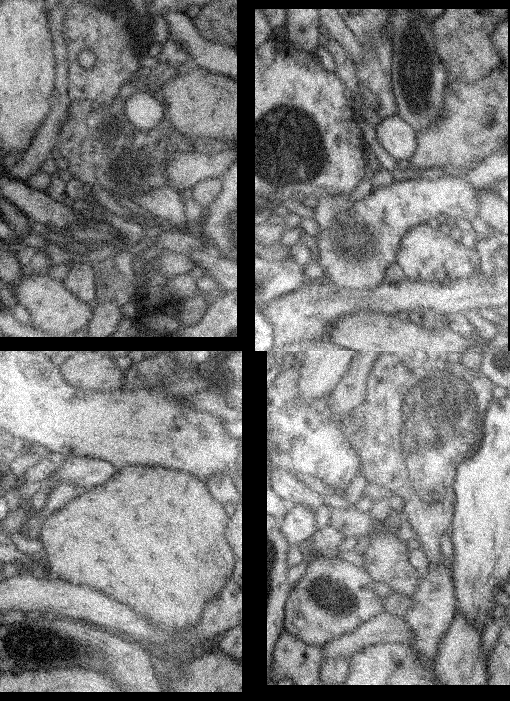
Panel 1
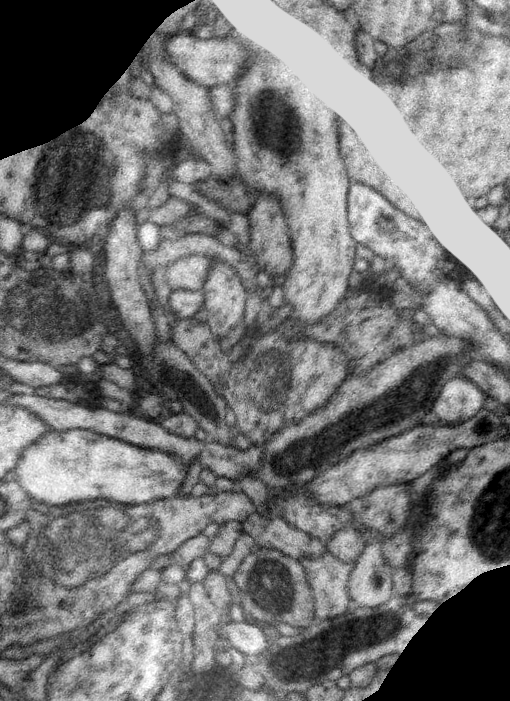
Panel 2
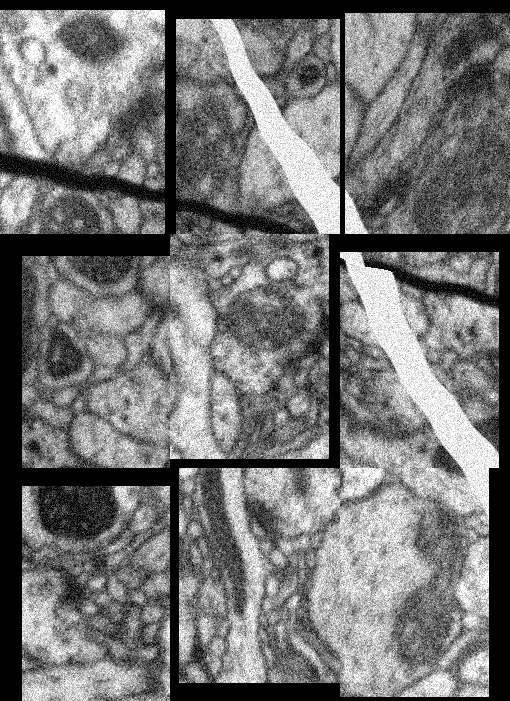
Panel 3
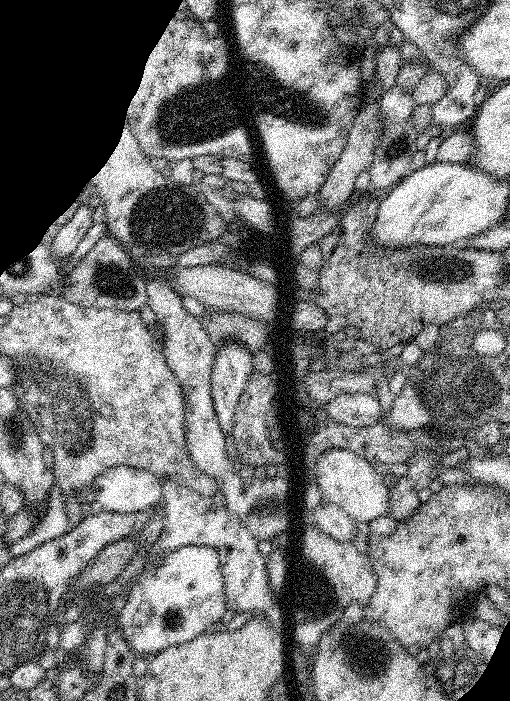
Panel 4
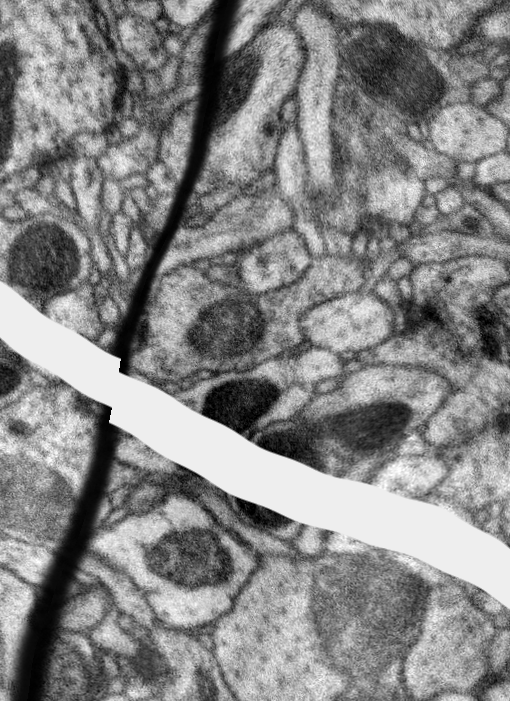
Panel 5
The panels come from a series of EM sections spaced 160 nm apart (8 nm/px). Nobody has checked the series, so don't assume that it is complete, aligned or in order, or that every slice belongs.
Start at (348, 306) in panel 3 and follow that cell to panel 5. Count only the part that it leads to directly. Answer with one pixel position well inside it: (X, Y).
(357, 322)

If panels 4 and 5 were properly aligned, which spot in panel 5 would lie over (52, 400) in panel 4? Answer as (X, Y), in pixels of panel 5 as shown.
(36, 511)

